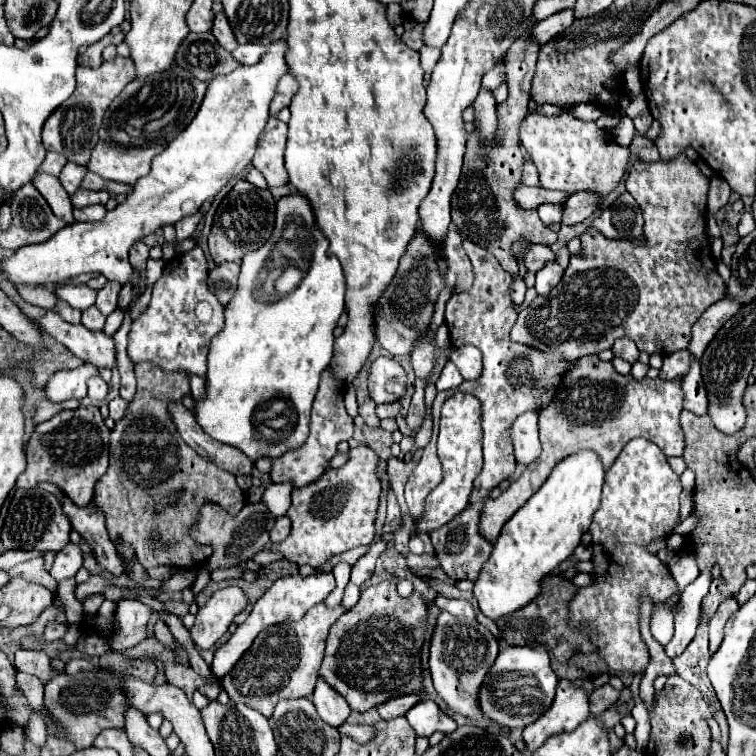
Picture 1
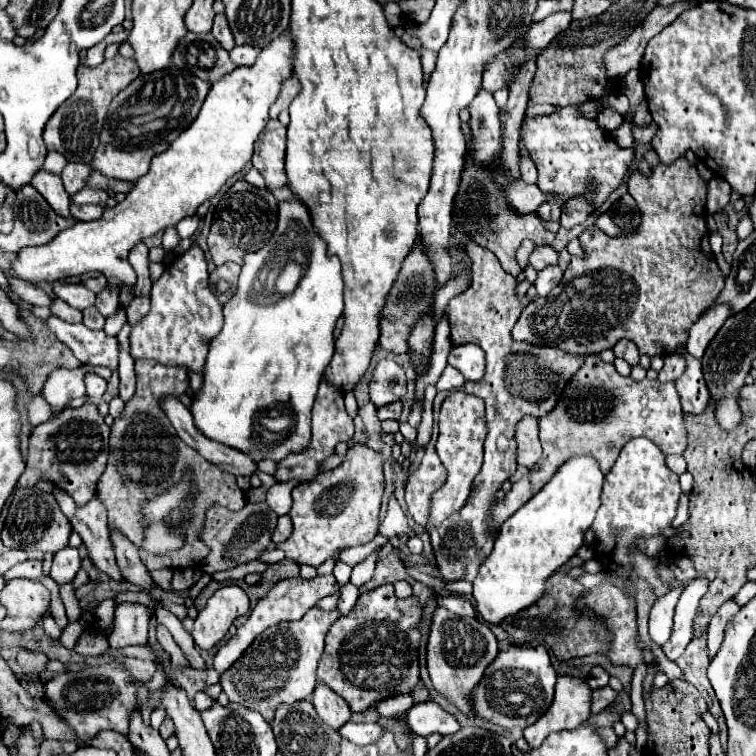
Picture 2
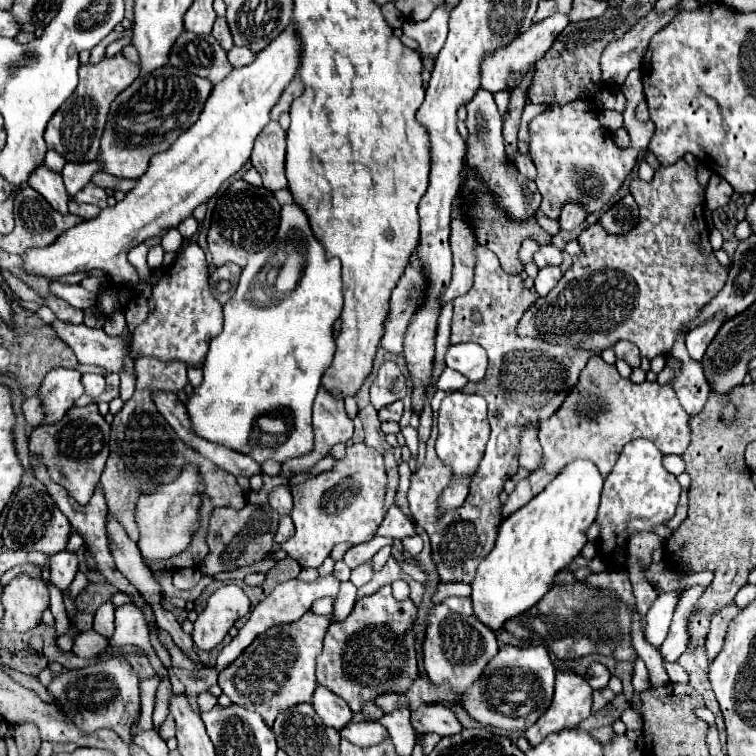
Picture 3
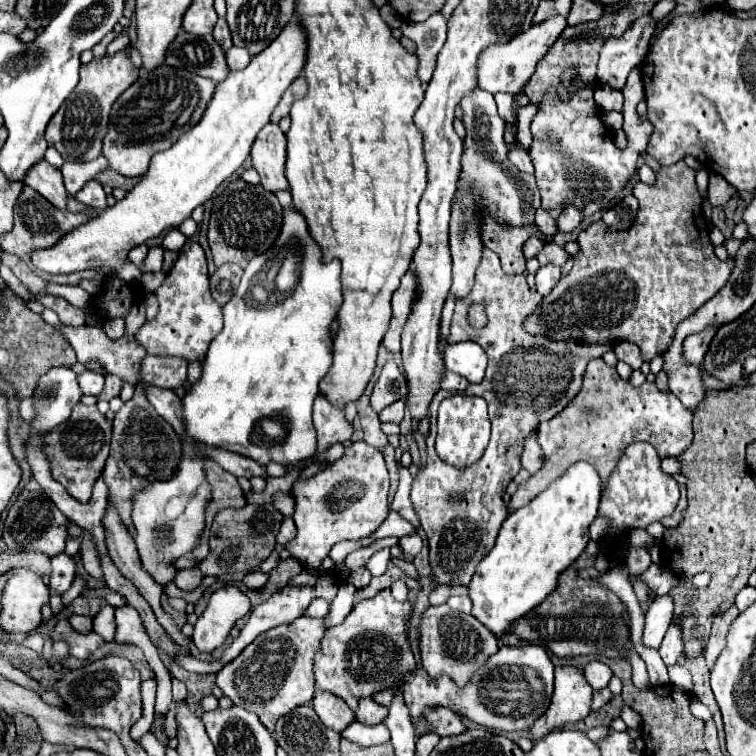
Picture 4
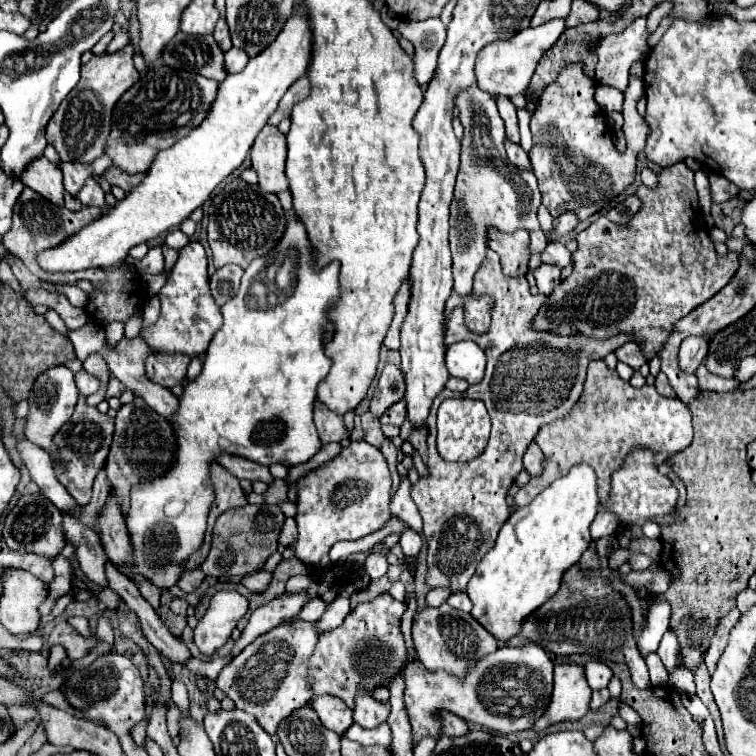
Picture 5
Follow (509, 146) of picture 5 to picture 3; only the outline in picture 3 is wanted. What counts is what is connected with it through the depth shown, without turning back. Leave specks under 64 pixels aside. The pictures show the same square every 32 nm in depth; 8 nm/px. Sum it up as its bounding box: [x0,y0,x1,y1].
[512,152,536,180]

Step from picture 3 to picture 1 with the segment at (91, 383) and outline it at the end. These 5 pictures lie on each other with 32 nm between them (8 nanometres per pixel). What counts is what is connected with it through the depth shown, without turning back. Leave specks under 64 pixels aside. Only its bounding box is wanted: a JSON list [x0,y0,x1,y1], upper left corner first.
[88,376,108,404]

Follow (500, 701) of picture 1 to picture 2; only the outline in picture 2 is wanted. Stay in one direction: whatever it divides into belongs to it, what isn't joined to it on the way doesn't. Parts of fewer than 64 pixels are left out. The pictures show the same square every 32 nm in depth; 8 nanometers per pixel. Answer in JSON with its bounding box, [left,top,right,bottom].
[472,646,556,730]

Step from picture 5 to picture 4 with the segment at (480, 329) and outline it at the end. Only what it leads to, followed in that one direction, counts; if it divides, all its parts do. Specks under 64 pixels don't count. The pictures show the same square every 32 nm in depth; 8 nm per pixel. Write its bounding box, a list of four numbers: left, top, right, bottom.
[468,304,488,328]

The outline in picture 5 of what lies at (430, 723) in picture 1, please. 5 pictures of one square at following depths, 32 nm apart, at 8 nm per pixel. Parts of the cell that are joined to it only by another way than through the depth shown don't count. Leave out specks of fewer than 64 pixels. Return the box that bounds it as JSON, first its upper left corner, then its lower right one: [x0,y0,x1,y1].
[442,714,470,738]

